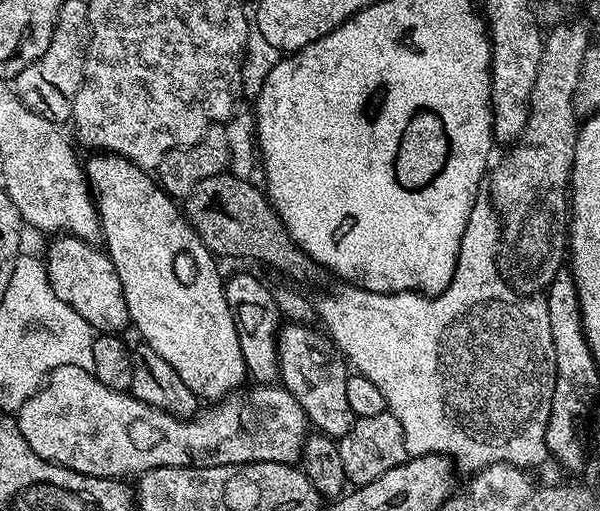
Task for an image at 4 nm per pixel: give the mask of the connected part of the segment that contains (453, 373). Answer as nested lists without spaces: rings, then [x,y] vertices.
[[[481,212],[471,215],[460,243],[458,272],[442,293],[373,293],[367,289],[346,287],[339,297],[326,293],[313,302],[318,321],[326,324],[325,332],[339,354],[384,391],[387,410],[396,415],[404,427],[404,443],[410,455],[418,449],[426,453],[439,452],[448,441],[449,421],[461,413],[466,417],[483,413],[494,421],[514,421],[518,429],[525,425],[542,427],[550,420],[552,391],[556,391],[558,376],[548,307],[542,299],[506,301],[512,297],[512,290],[496,268],[500,222],[494,215],[490,215],[483,225],[481,221]]]

